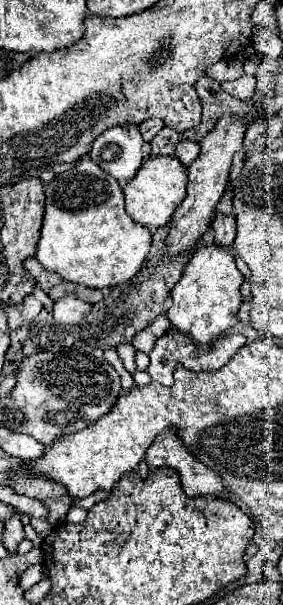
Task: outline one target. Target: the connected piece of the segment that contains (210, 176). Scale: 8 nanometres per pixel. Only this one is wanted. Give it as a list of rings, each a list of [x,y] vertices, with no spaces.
[[[224,115],[216,123],[216,127],[200,141],[200,155],[196,157],[196,161],[192,165],[186,167],[186,171],[188,171],[186,199],[174,211],[174,215],[168,223],[168,237],[164,241],[168,257],[176,257],[176,255],[192,249],[198,243],[198,239],[206,233],[206,229],[212,221],[212,213],[216,209],[216,203],[220,201],[220,197],[224,195],[224,189],[228,185],[232,159],[242,149],[242,139],[244,139],[246,127],[248,127],[248,123],[242,121],[240,117]]]

